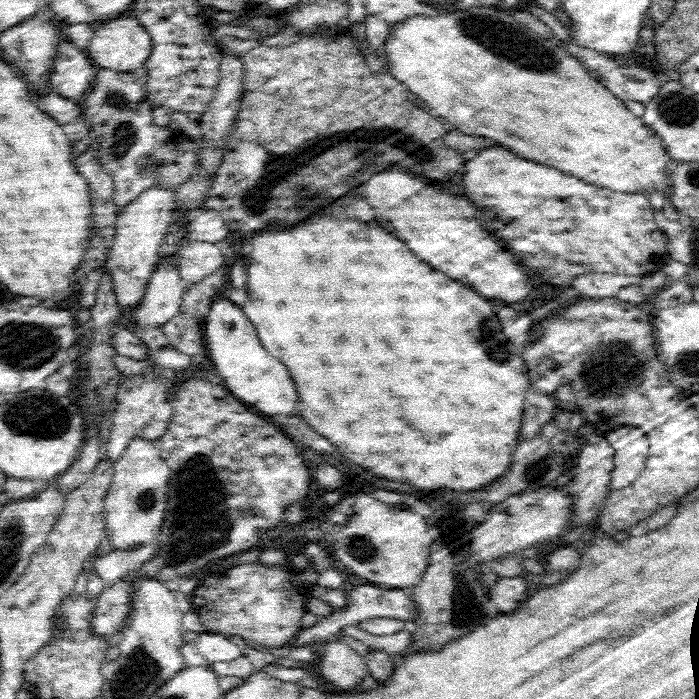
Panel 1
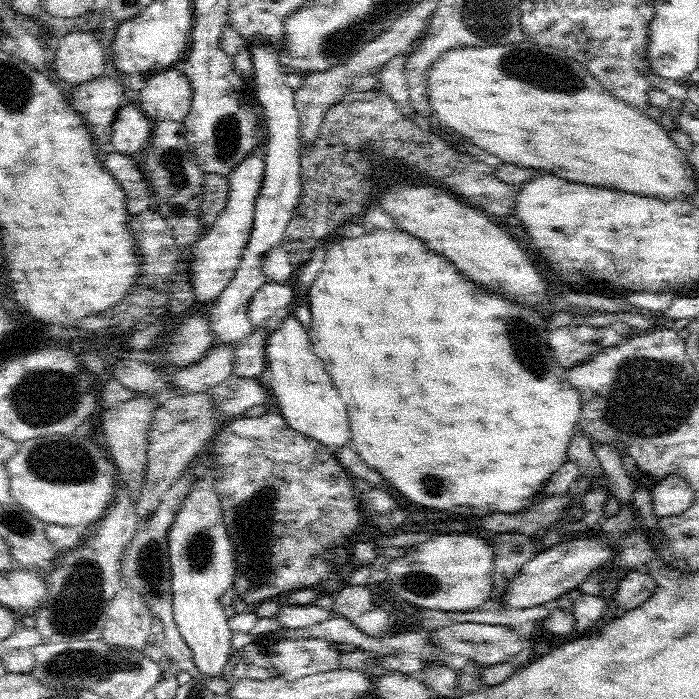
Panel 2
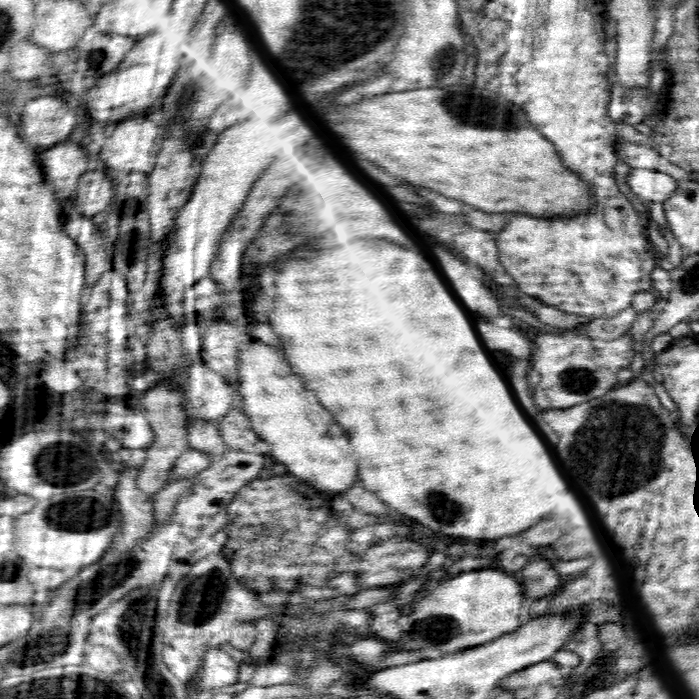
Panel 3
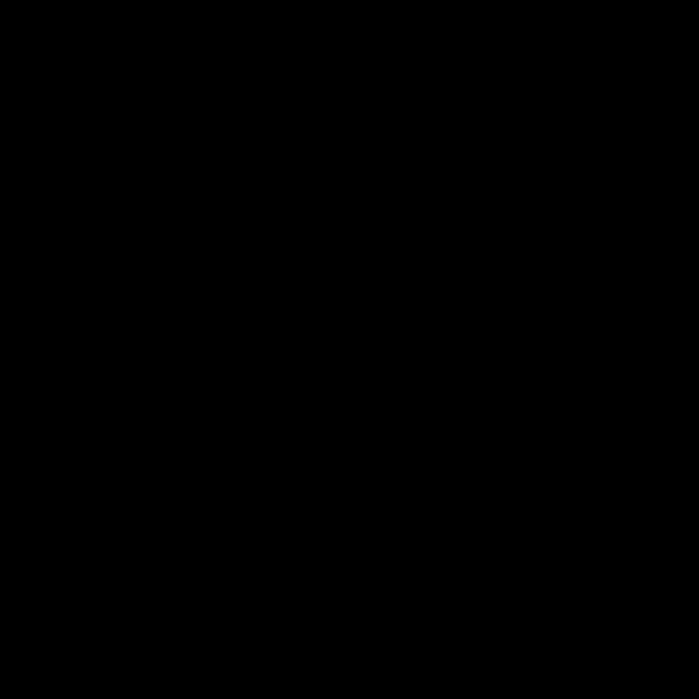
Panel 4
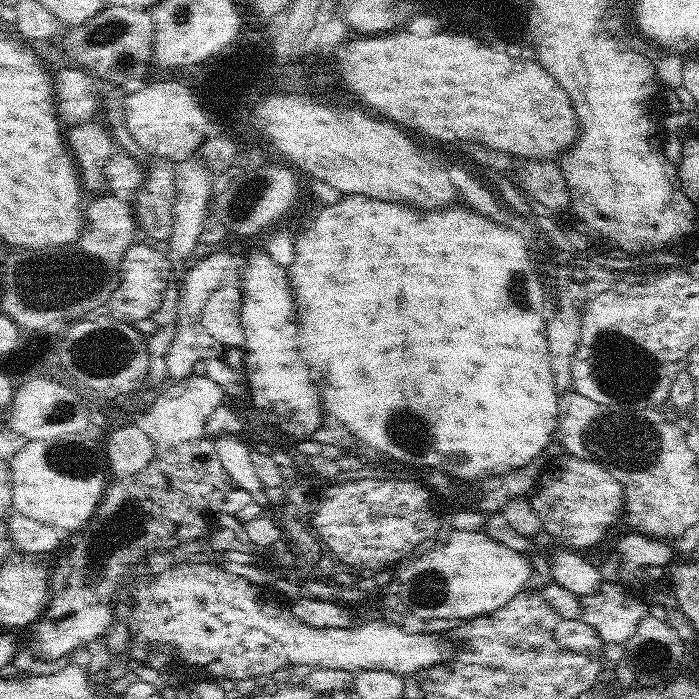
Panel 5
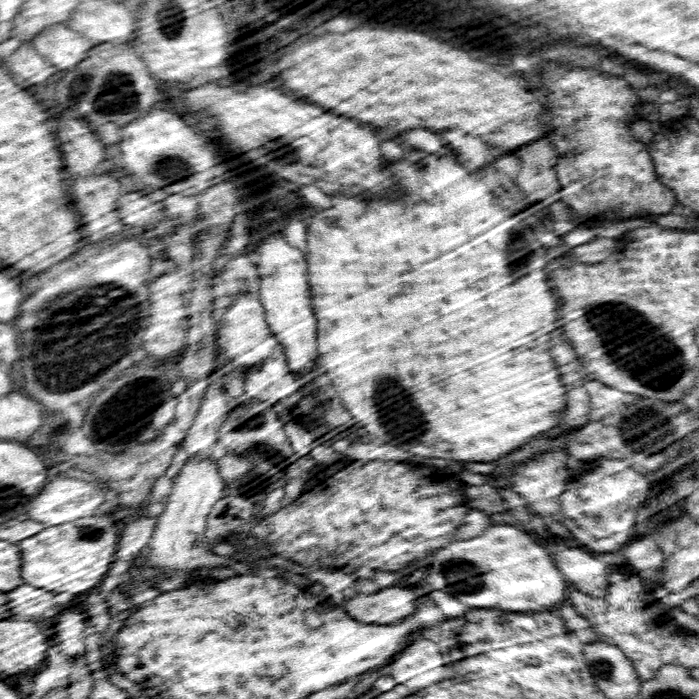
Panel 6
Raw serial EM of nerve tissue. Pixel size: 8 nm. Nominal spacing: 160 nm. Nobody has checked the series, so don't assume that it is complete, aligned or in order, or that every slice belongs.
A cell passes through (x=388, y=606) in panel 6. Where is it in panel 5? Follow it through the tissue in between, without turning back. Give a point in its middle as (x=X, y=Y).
(x=317, y=614)

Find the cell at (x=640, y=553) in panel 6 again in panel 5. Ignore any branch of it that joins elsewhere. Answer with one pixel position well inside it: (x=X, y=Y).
(x=638, y=550)

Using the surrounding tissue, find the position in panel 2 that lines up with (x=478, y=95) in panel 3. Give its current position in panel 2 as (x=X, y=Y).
(x=520, y=47)

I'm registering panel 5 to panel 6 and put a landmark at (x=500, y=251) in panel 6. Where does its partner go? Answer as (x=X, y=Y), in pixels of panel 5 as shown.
(x=510, y=247)

